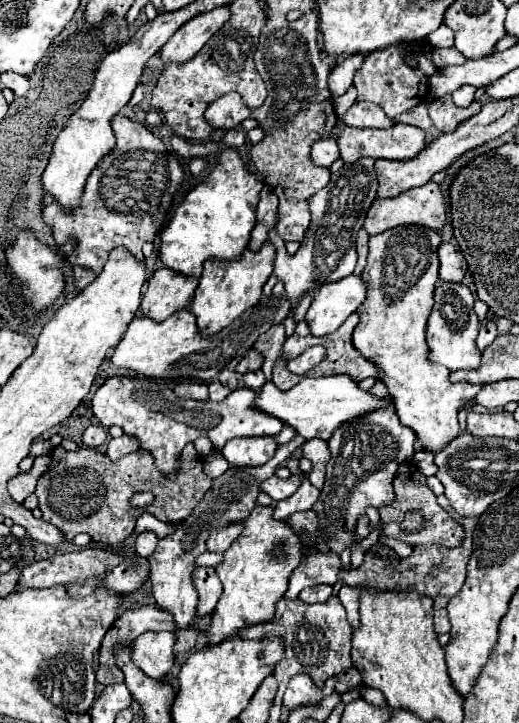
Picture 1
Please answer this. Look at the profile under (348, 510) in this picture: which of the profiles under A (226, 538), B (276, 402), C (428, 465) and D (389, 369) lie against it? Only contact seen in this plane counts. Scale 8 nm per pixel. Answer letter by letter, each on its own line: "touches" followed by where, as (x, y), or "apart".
A: apart
B: touches (355, 417)
C: touches (413, 453)
D: touches (404, 424)

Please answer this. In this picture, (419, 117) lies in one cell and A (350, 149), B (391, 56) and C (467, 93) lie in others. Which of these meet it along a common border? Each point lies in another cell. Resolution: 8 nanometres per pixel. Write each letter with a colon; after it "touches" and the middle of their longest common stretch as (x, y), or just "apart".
A: touches (412, 125)
B: touches (410, 108)
C: apart

